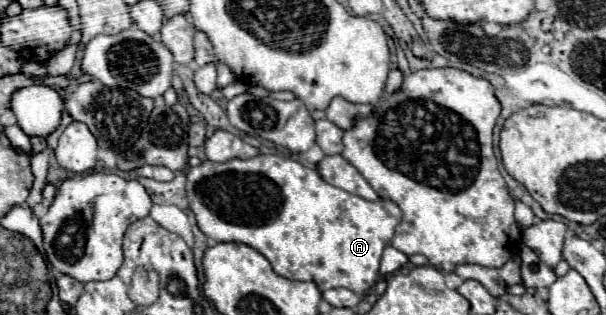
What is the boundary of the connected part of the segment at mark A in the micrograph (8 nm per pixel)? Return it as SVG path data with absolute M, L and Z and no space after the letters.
M260 154L256 158L250 158L250 160L228 160L228 162L210 162L210 160L204 160L202 164L194 166L188 170L186 174L186 196L188 196L188 202L190 202L190 208L196 216L196 222L198 222L198 228L208 236L212 238L214 242L244 242L248 246L252 246L254 250L258 250L260 254L264 254L268 258L268 262L272 264L274 272L278 276L284 276L284 278L290 278L290 280L310 280L310 282L316 282L316 286L324 292L324 290L330 290L330 288L348 288L352 292L356 292L358 296L364 296L378 280L378 266L380 266L380 258L382 258L382 250L390 244L392 236L394 236L394 228L400 224L402 220L402 212L398 208L398 204L394 204L392 200L384 200L384 198L378 198L374 202L370 200L364 200L356 194L350 194L346 190L340 190L336 186L330 186L328 182L322 180L322 176L318 174L318 170L314 168L304 168L300 162L292 160L292 158L284 158L284 156L276 156L276 154Z

